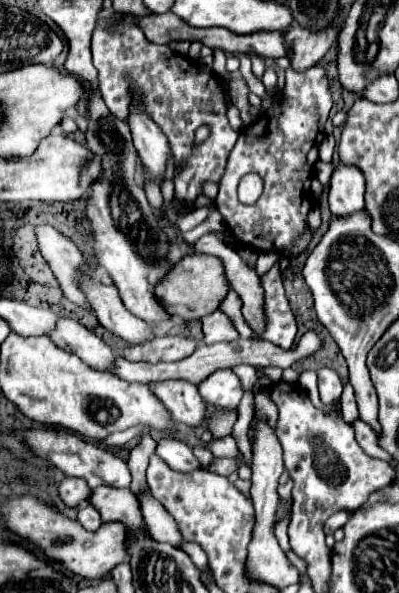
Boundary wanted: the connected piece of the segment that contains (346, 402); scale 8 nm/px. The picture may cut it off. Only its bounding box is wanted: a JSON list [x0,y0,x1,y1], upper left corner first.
[341,383,359,423]

